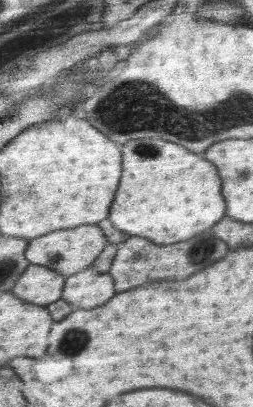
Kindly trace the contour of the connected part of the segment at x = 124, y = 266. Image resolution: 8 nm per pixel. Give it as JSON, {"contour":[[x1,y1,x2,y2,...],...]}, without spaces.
{"contour":[[204,231,200,235,194,235,192,239,184,243,173,243,159,246,142,236,130,236,124,243,119,244,118,251,111,263,109,274,114,280,116,294,128,289,134,289,142,283,156,281,158,279,186,279,206,267,210,267,218,257,222,259,226,253,225,241,216,241,212,237,212,231]]}

